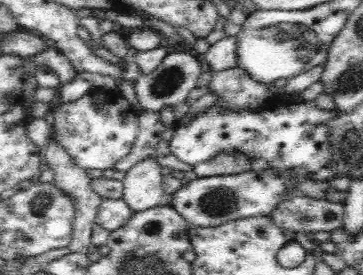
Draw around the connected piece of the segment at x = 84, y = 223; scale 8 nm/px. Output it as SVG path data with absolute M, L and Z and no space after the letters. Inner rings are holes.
M50 140L45 145L44 162L47 164L47 168L50 168L52 174L54 174L52 176L52 183L55 184L55 187L58 187L63 193L67 194L67 197L73 199L73 203L75 203L75 218L71 230L69 250L71 253L89 254L93 224L96 223L96 214L103 200L99 194L93 191L92 178L87 175L87 171L79 167L73 161L73 157L57 141Z

